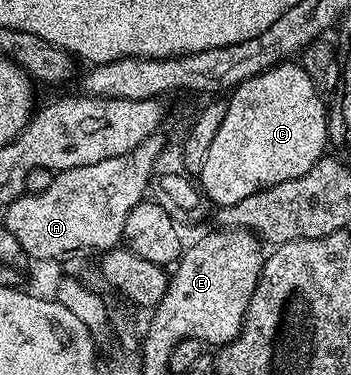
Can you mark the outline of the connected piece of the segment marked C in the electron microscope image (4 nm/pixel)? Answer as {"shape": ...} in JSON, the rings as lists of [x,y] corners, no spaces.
{"shape":[[[298,62],[277,64],[229,93],[224,122],[220,122],[220,130],[216,130],[216,139],[208,149],[200,177],[200,187],[211,205],[235,204],[260,190],[300,178],[300,174],[308,174],[328,148],[328,104],[322,101],[322,96],[323,93]]]}

